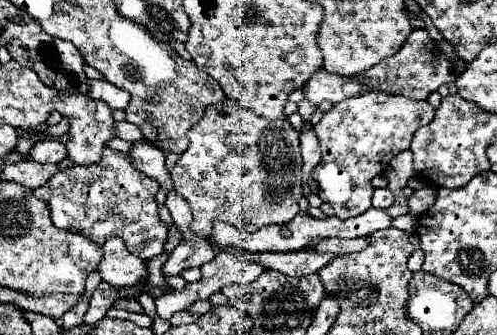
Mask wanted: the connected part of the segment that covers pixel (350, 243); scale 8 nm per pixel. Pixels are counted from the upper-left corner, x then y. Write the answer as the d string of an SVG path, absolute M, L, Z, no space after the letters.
M368 238L356 240L320 240L312 250L314 252L330 252L330 254L352 254L360 252L368 246Z

